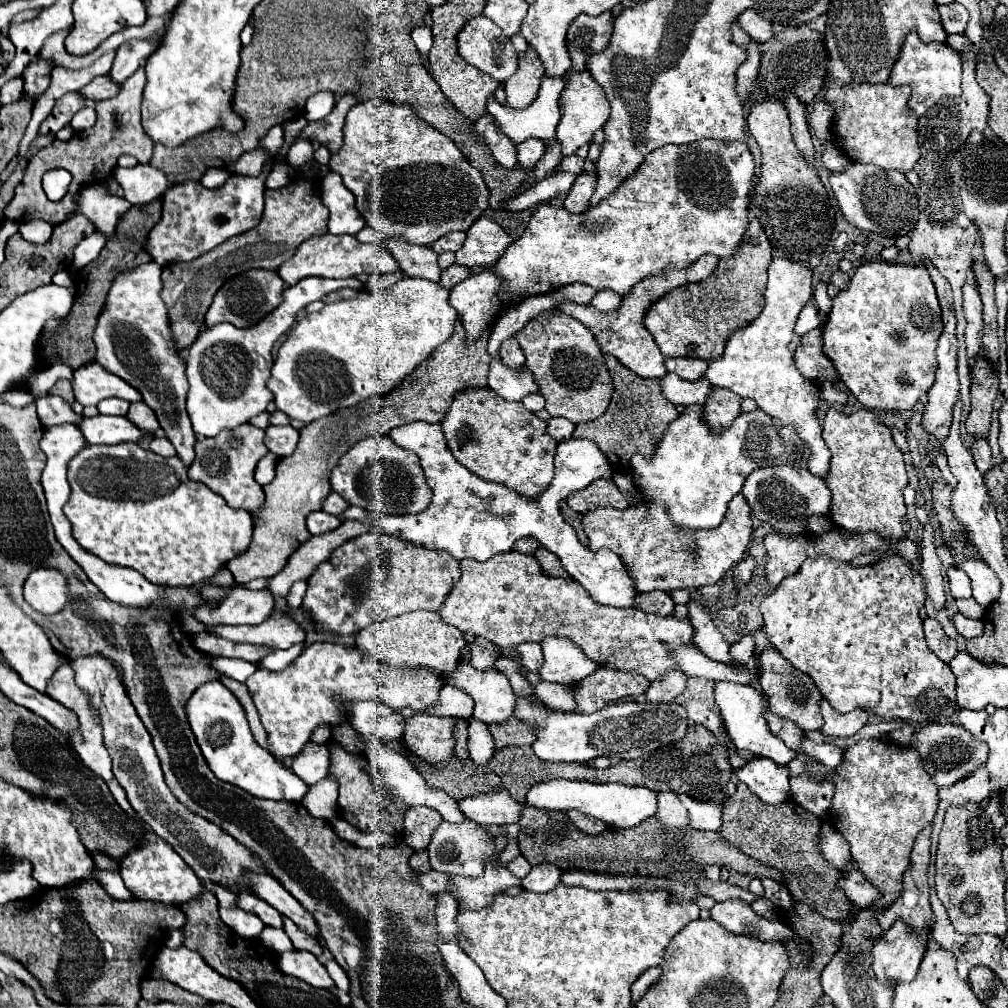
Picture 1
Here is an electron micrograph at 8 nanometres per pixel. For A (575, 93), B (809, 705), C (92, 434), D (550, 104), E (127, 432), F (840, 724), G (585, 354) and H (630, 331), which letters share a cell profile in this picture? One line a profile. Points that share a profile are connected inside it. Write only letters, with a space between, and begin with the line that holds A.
A
B
C E
D
F
G
H

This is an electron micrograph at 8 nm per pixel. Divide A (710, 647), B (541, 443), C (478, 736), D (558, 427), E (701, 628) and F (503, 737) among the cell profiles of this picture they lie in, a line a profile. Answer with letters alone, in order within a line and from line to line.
A E
B
C
D
F

